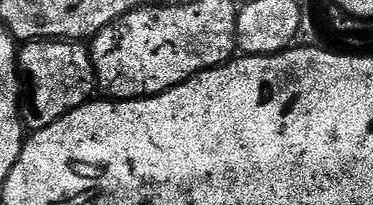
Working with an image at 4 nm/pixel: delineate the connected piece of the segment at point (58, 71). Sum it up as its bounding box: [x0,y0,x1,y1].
[17,40,97,133]

